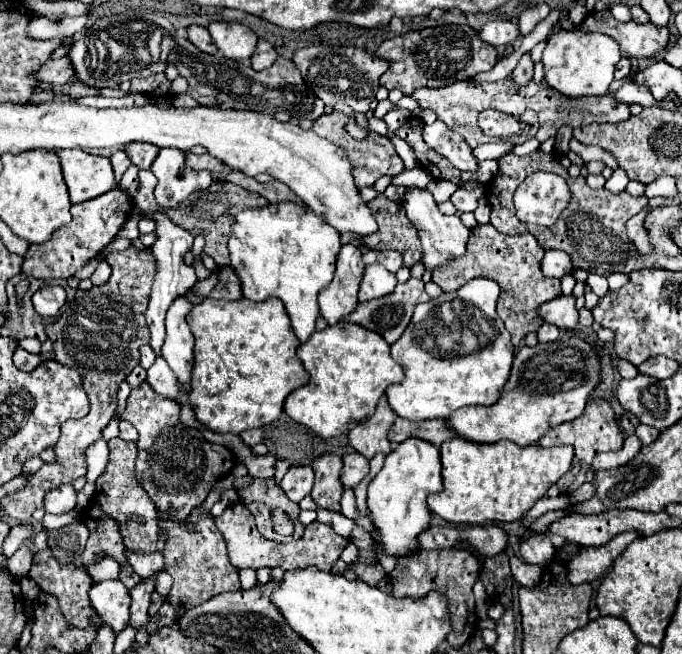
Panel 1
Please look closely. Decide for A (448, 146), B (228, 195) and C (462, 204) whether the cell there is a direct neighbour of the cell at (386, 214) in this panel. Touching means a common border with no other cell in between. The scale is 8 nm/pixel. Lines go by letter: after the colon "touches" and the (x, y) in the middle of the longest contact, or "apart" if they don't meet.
A: apart
B: apart
C: apart

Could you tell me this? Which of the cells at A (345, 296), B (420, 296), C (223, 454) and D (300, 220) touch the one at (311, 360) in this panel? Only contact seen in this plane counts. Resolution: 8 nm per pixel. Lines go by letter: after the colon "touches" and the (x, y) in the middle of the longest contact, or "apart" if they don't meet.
A: touches (336, 323)
B: touches (369, 329)
C: apart
D: touches (308, 339)

